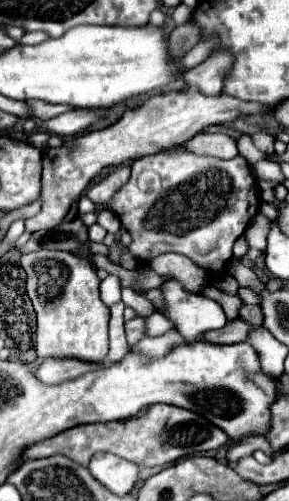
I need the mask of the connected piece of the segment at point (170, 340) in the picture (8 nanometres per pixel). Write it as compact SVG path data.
M171 329L167 331L165 335L161 337L147 337L147 339L141 339L141 343L135 343L131 347L133 353L139 353L139 355L145 355L145 357L165 357L173 347L179 347L179 345L185 345L187 341L179 335L177 329Z

